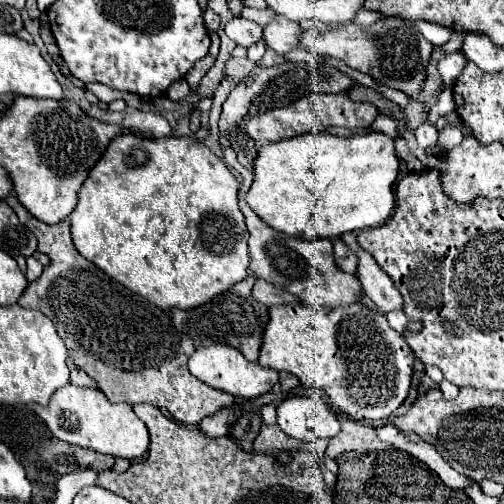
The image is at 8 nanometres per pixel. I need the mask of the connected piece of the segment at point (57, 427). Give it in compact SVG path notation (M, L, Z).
M67 384L51 396L47 406L33 404L33 410L47 424L51 434L67 444L129 460L149 450L149 432L133 408L129 404L111 404L101 390Z

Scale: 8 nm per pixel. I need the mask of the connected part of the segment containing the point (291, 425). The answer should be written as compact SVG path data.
M291 396L277 408L279 428L301 442L333 438L339 434L335 412L321 400L309 396Z

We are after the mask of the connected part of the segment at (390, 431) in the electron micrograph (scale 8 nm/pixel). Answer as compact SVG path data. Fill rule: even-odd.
M391 422L383 424L381 428L377 428L375 434L377 434L379 440L383 440L383 442L391 444L393 448L403 450L403 452L411 454L413 458L417 458L419 462L427 464L449 488L459 488L459 490L461 490L461 488L465 488L467 484L471 484L469 478L465 478L465 476L461 476L459 472L455 472L455 470L439 456L439 452L437 452L431 444L427 444L425 440L421 440L417 434L413 434L413 432L401 432L401 430L397 430Z

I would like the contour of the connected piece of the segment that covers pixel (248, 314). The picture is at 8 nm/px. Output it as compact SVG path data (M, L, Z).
M251 274L245 280L231 286L227 292L215 296L213 302L207 302L193 310L171 310L173 326L177 326L181 332L185 332L195 342L195 346L227 344L227 346L239 348L247 360L257 362L261 338L263 338L265 326L269 322L269 306L265 306L253 298L253 294L251 294L253 284L255 284L255 276Z

